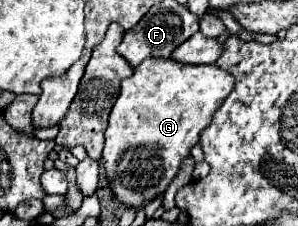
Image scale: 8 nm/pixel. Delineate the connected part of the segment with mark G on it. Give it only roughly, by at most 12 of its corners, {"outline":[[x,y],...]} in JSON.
{"outline":[[145,59],[121,81],[105,171],[165,193],[233,91],[217,65]]}

